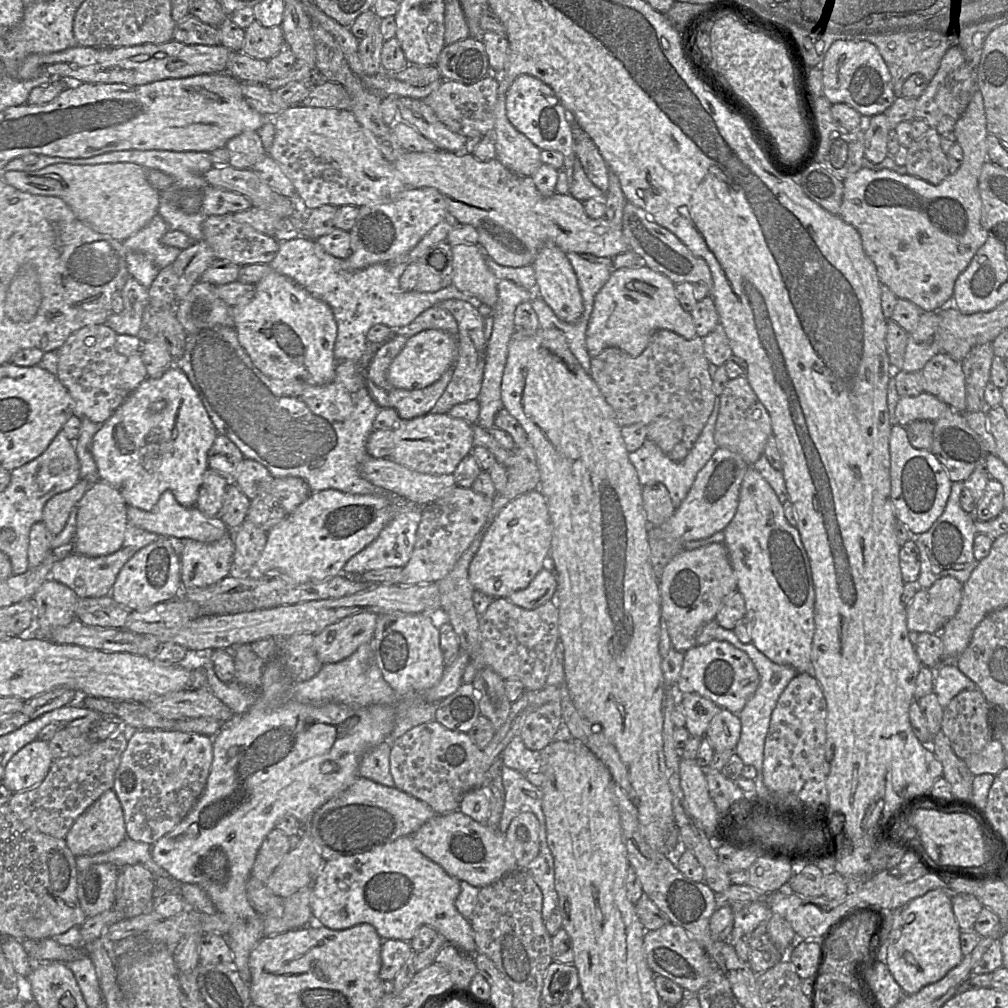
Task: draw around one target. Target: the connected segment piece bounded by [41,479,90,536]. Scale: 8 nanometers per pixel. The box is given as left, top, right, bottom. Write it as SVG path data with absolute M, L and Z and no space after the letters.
M79 479L71 489L58 493L50 498L45 504L41 521L46 525L52 535L58 535L64 528L69 514L78 504L90 483Z

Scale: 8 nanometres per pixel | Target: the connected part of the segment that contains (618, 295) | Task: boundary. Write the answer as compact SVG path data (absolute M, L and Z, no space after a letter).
M647 266L612 270L608 281L594 299L594 306L586 331L586 346L590 357L595 358L609 347L619 348L631 357L637 357L646 349L651 336L657 330L672 331L686 340L691 340L697 336L691 314L681 307L676 298L675 284L666 276Z

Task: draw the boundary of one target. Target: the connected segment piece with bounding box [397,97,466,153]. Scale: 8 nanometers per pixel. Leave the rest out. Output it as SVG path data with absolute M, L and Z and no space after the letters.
M397 97L398 119L413 126L433 142L438 150L463 152L466 136L448 129L422 99Z

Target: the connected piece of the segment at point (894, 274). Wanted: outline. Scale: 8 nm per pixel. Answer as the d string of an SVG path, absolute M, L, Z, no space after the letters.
M979 91L957 119L954 134L962 148L963 161L955 173L949 174L937 185L889 169L872 170L865 167L843 180L839 216L859 232L863 249L874 262L880 282L888 286L897 298L913 302L922 312L939 311L953 304L954 285L959 274L967 268L988 237L988 231L981 223L982 201L978 190L982 166L988 161L986 115Z

